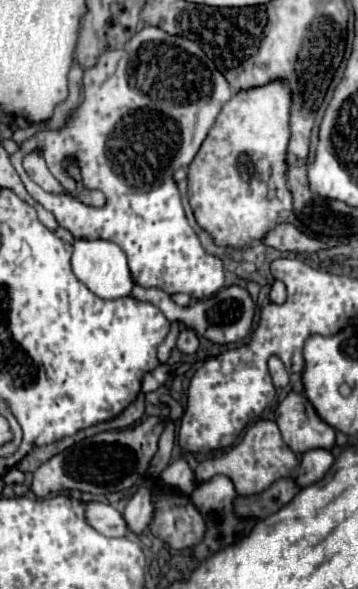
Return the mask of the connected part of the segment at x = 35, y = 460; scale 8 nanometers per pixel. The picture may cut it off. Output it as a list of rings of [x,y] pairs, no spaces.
[[[73,436],[69,438],[63,438],[63,440],[57,440],[53,444],[47,444],[47,446],[41,446],[41,448],[33,448],[19,464],[19,468],[23,472],[35,472],[43,462],[47,462],[49,458],[53,458],[55,454],[63,452],[65,448],[69,448],[73,444]]]

